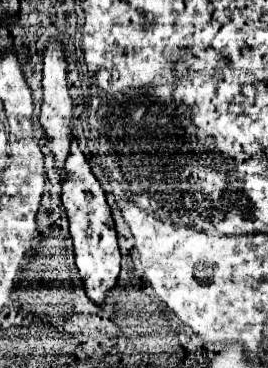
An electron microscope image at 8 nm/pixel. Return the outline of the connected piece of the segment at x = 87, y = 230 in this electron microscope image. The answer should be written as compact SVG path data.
M77 141L71 143L69 159L65 159L65 175L63 175L63 193L61 193L67 217L69 217L69 231L73 237L75 247L75 263L79 269L79 275L83 279L87 295L95 303L103 303L105 293L117 283L119 277L119 243L117 243L117 231L111 217L111 209L105 201L105 193L91 173L91 167L85 159L85 155L79 151Z

